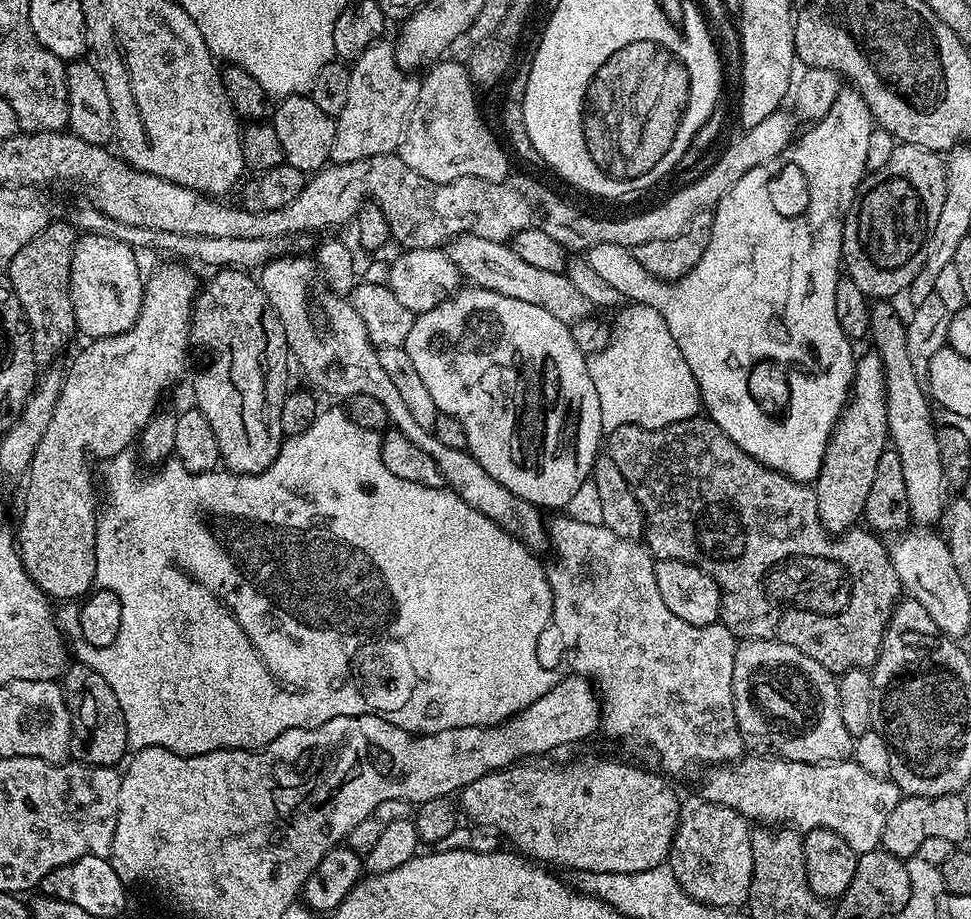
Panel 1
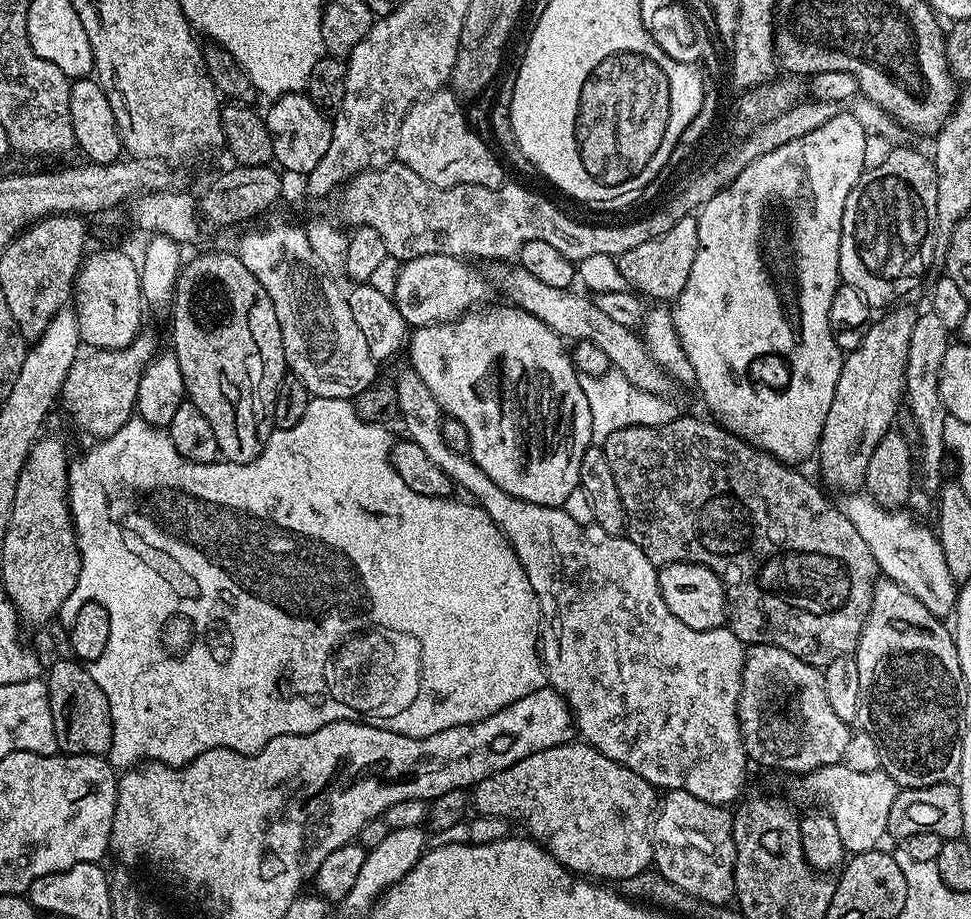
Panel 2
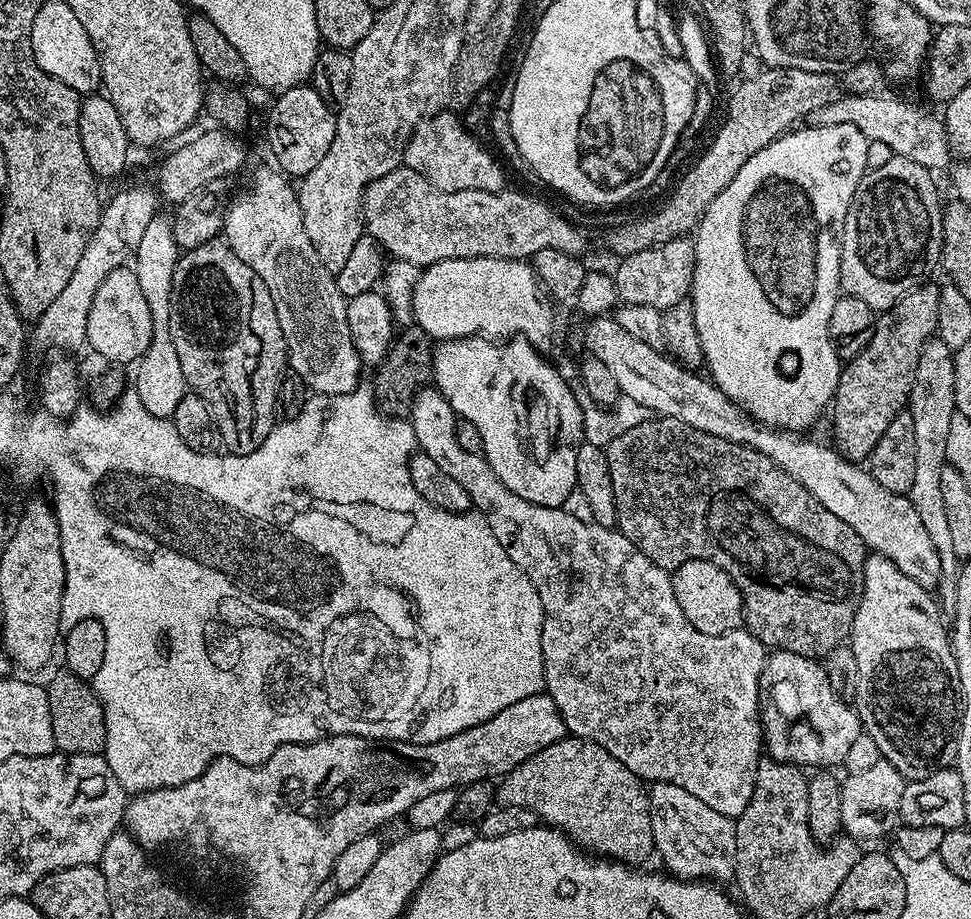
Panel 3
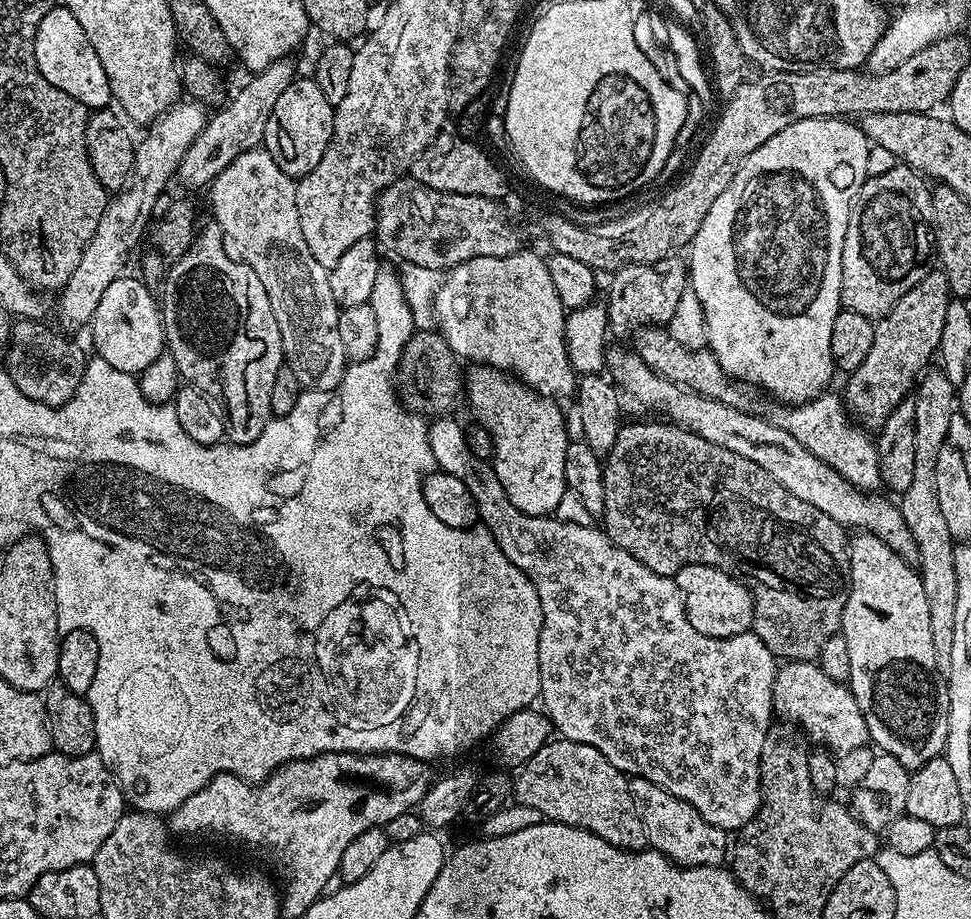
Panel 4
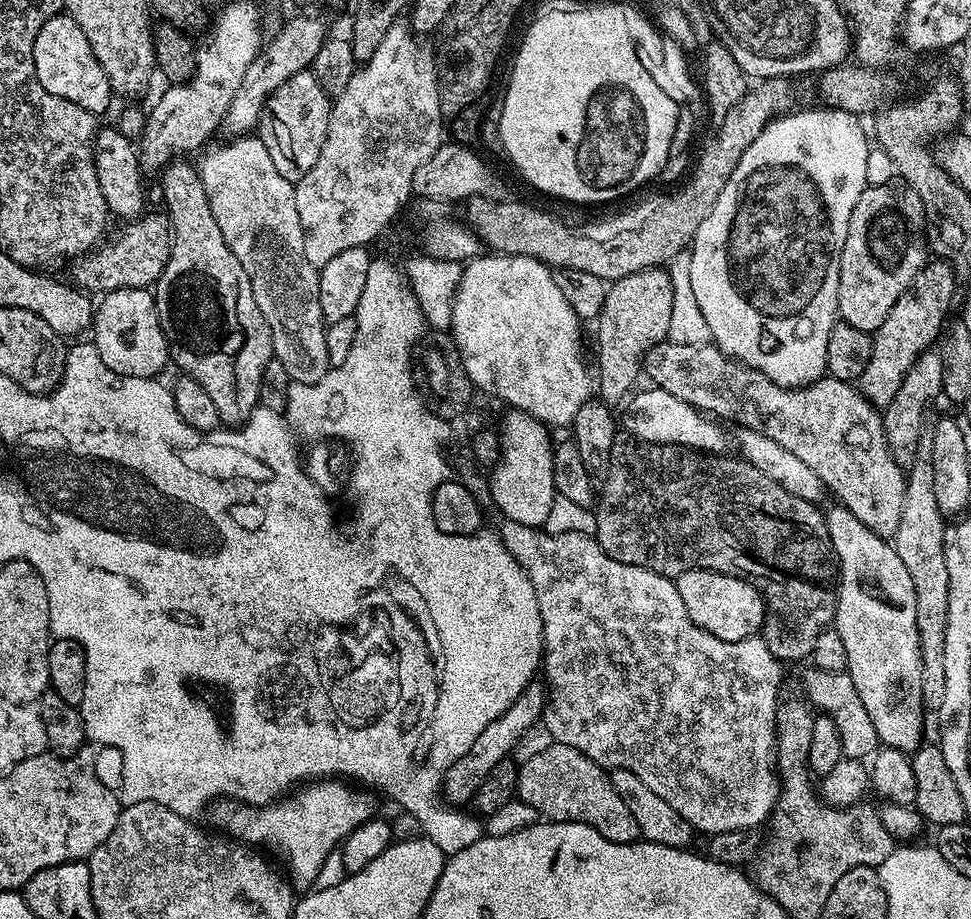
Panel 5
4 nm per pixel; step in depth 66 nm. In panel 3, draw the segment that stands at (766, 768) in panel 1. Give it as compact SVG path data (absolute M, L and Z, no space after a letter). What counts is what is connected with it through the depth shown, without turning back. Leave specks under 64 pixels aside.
M881 759L870 766L870 770L865 772L851 773L841 783L840 801L842 810L840 811L840 822L843 831L857 841L876 840L879 836L884 836L897 827L900 820L900 803L902 802L902 790L906 781L902 774L890 764Z

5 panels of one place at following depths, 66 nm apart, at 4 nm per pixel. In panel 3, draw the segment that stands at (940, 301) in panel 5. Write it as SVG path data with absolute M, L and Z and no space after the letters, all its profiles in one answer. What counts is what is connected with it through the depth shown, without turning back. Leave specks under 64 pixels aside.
M921 283L919 288L912 289L903 296L894 307L879 313L876 329L870 342L855 356L841 367L840 381L836 387L836 396L830 405L832 424L836 427L836 440L839 451L847 459L860 462L860 459L871 457L872 447L882 438L886 426L894 422L896 416L907 409L910 390L914 386L914 370L918 370L918 358L922 354L922 346L937 335L938 298L940 288L937 285Z

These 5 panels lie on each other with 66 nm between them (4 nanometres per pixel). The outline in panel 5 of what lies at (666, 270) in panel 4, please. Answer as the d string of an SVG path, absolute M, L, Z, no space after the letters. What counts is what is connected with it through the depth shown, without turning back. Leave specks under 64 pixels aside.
M663 267L638 270L608 284L606 302L594 324L596 360L600 363L598 396L603 403L616 406L620 399L623 401L637 387L636 379L641 379L644 355L656 344L669 339L673 307L674 287L671 286L669 273Z

